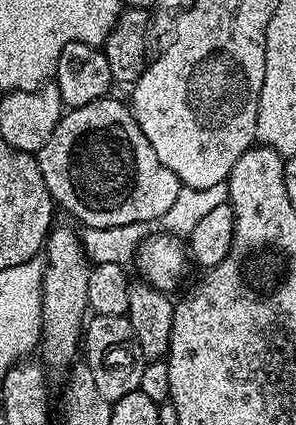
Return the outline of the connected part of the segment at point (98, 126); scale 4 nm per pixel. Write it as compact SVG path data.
M115 95L85 103L85 107L67 109L48 141L37 152L37 160L45 187L49 187L51 192L51 200L62 212L64 209L72 213L80 221L80 226L89 229L158 222L171 212L180 189L177 175L173 175L173 171L169 171L169 167L157 159L157 151L153 151L149 139L145 139L130 108L124 102L122 105Z

